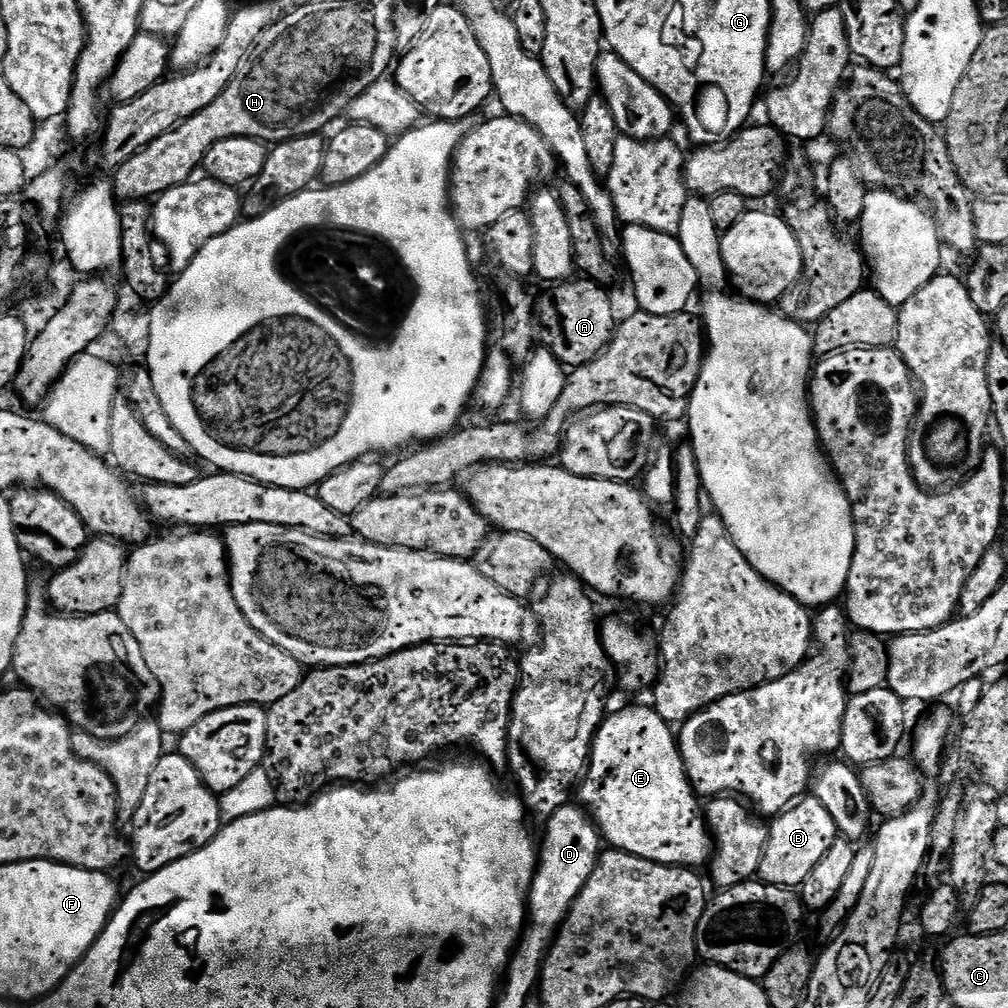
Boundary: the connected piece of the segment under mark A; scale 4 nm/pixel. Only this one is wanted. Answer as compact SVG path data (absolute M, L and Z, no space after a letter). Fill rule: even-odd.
M573 278L555 285L552 301L538 308L538 336L543 347L549 348L560 363L569 369L580 368L598 358L598 354L612 340L618 315L612 305L609 289L587 278Z

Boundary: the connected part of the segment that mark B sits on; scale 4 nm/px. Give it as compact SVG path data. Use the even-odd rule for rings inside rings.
M804 798L792 805L787 812L781 812L771 821L766 842L766 854L762 854L759 879L779 888L799 889L810 878L810 873L830 846L838 839L834 818L830 811L815 798Z

